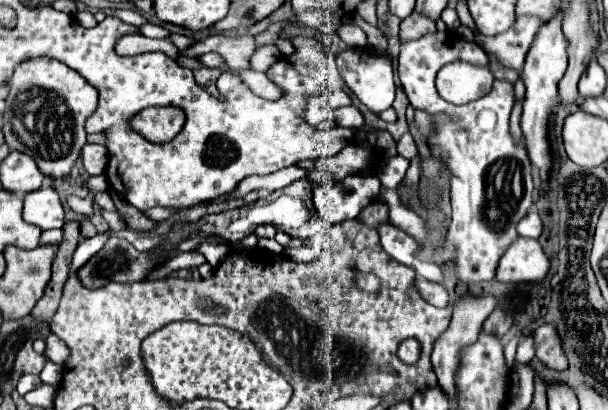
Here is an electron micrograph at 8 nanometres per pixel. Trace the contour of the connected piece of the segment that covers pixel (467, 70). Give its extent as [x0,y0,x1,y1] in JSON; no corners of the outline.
[437,62,493,104]

